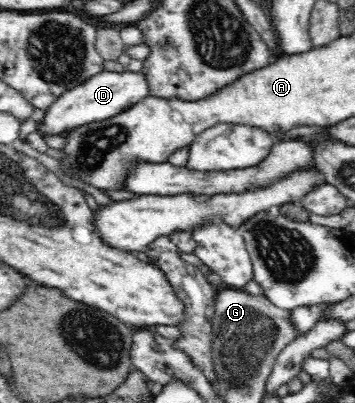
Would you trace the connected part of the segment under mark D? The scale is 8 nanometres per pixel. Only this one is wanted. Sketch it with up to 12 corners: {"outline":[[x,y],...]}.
{"outline":[[103,69],[46,109],[42,136],[152,96],[146,74]]}

